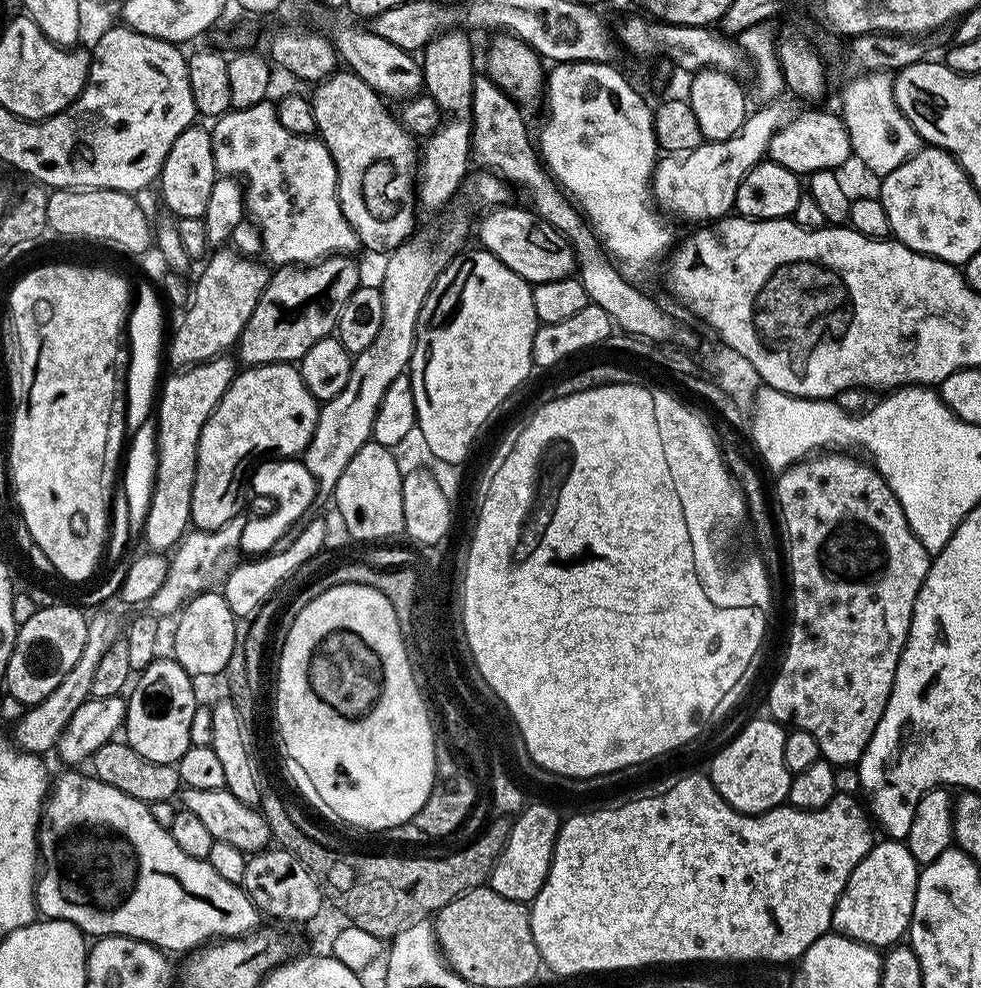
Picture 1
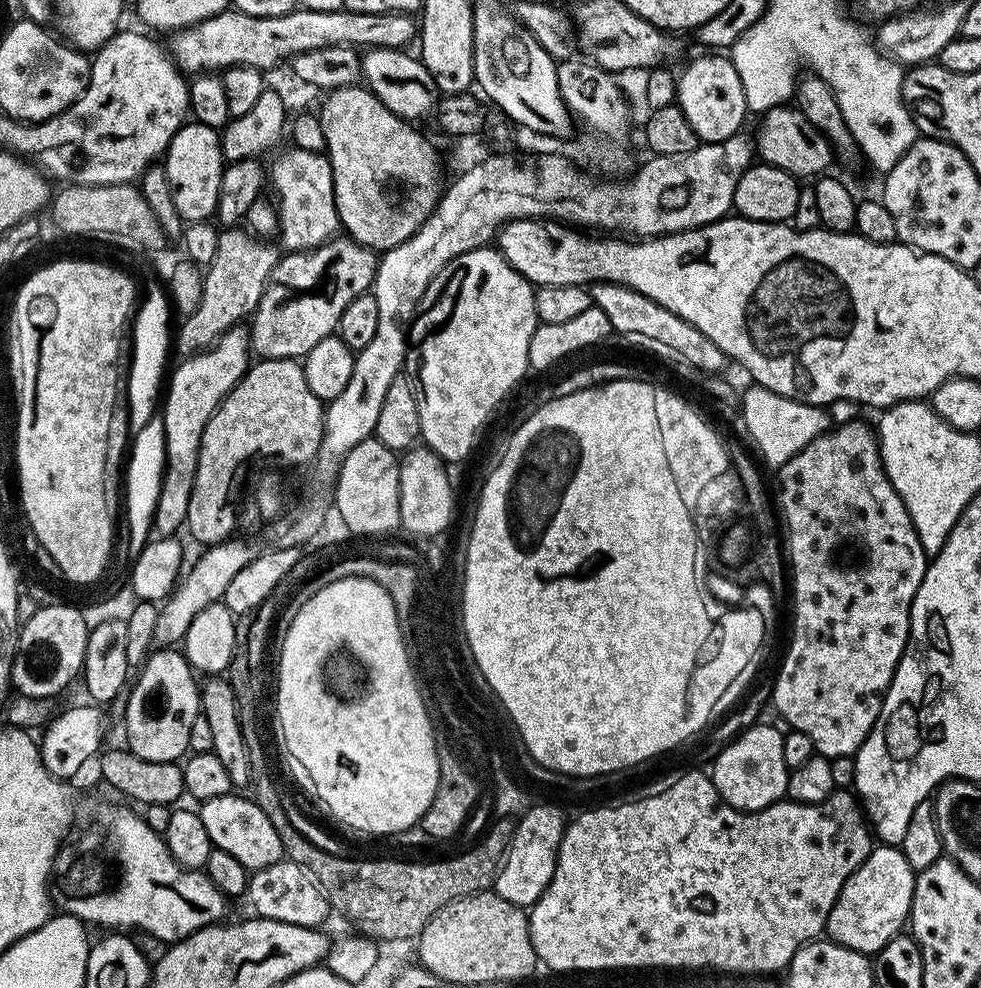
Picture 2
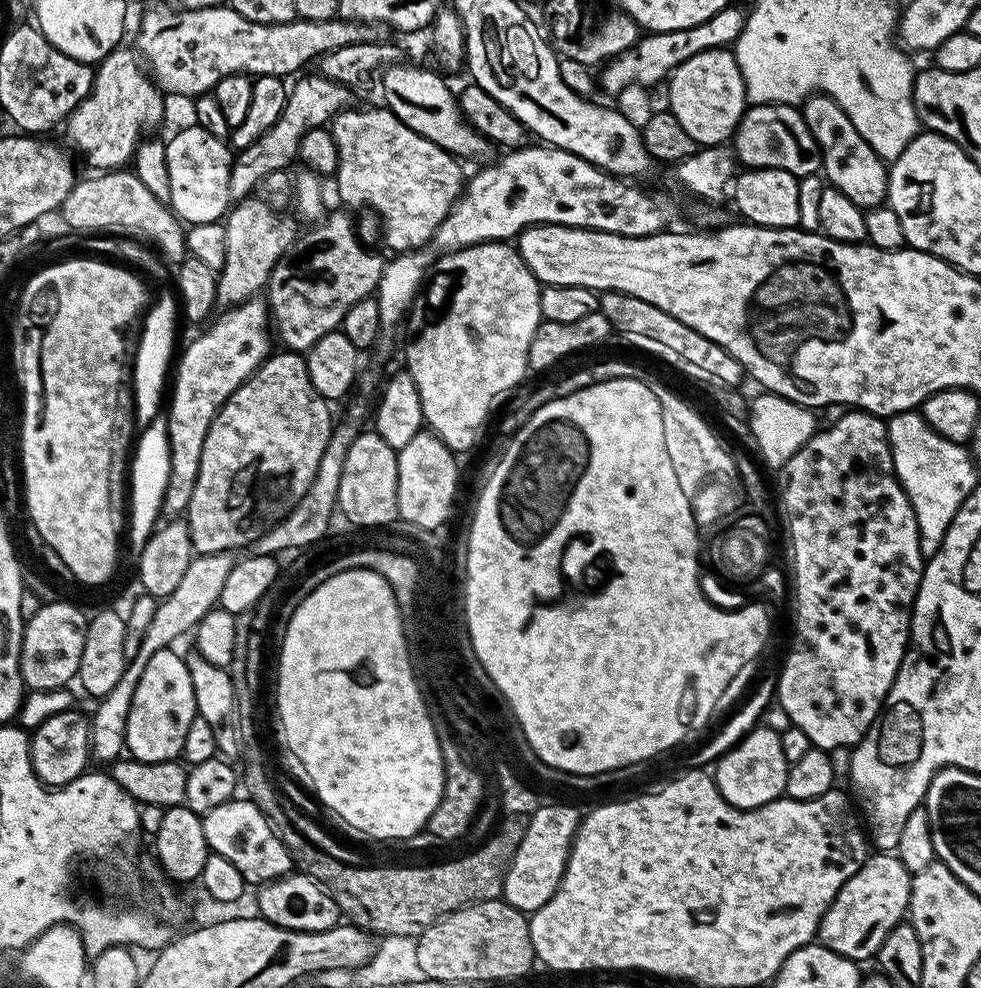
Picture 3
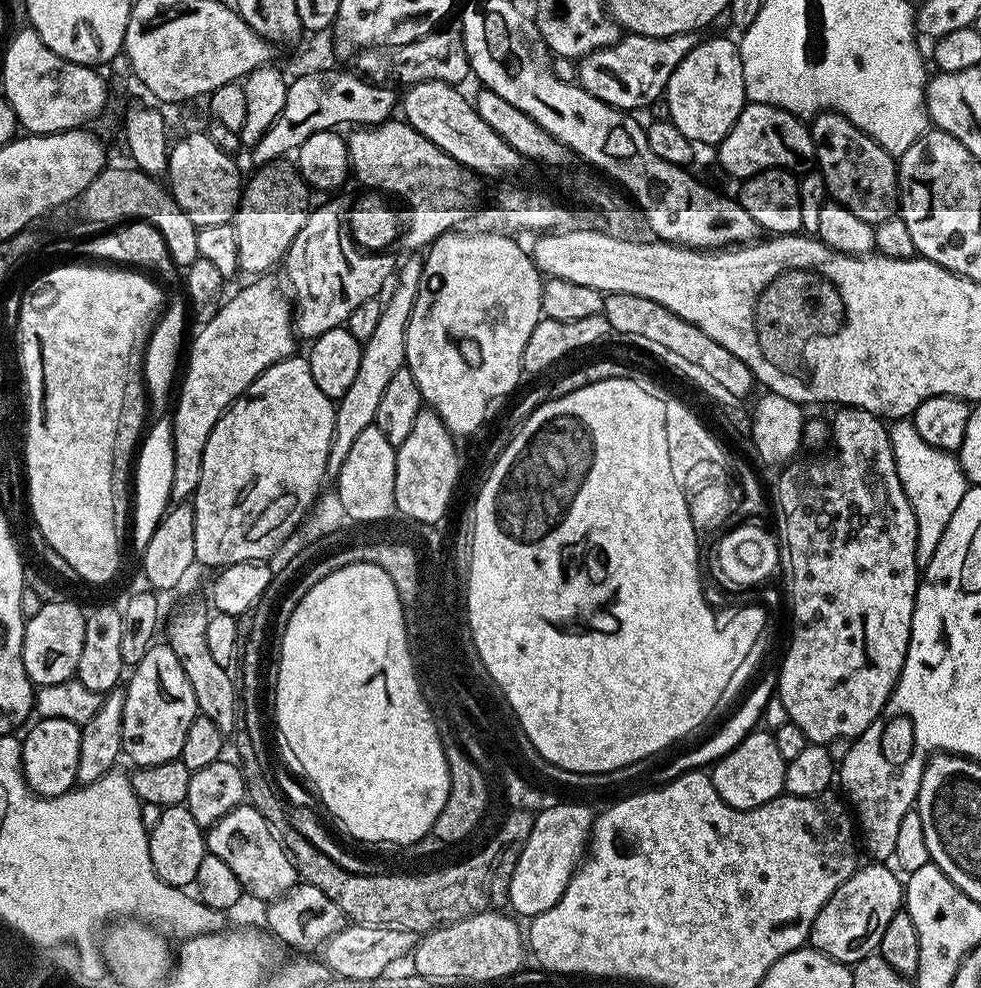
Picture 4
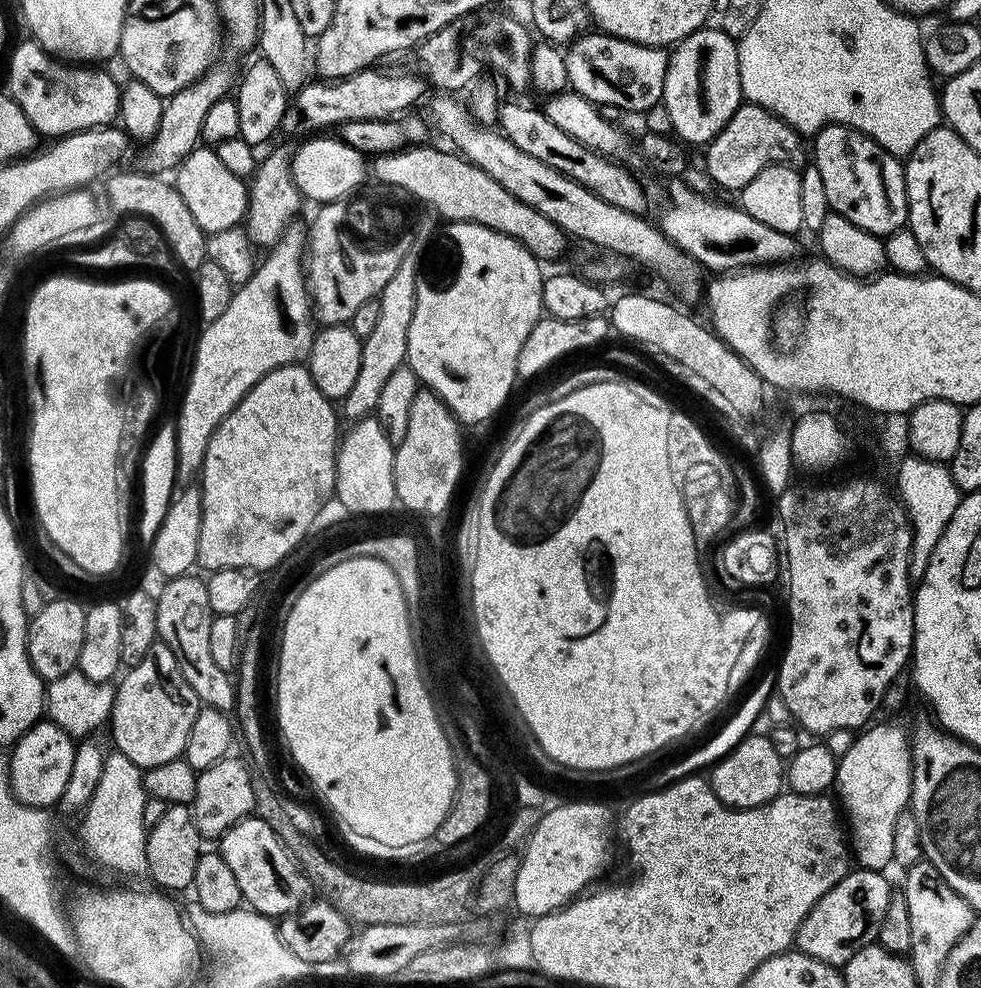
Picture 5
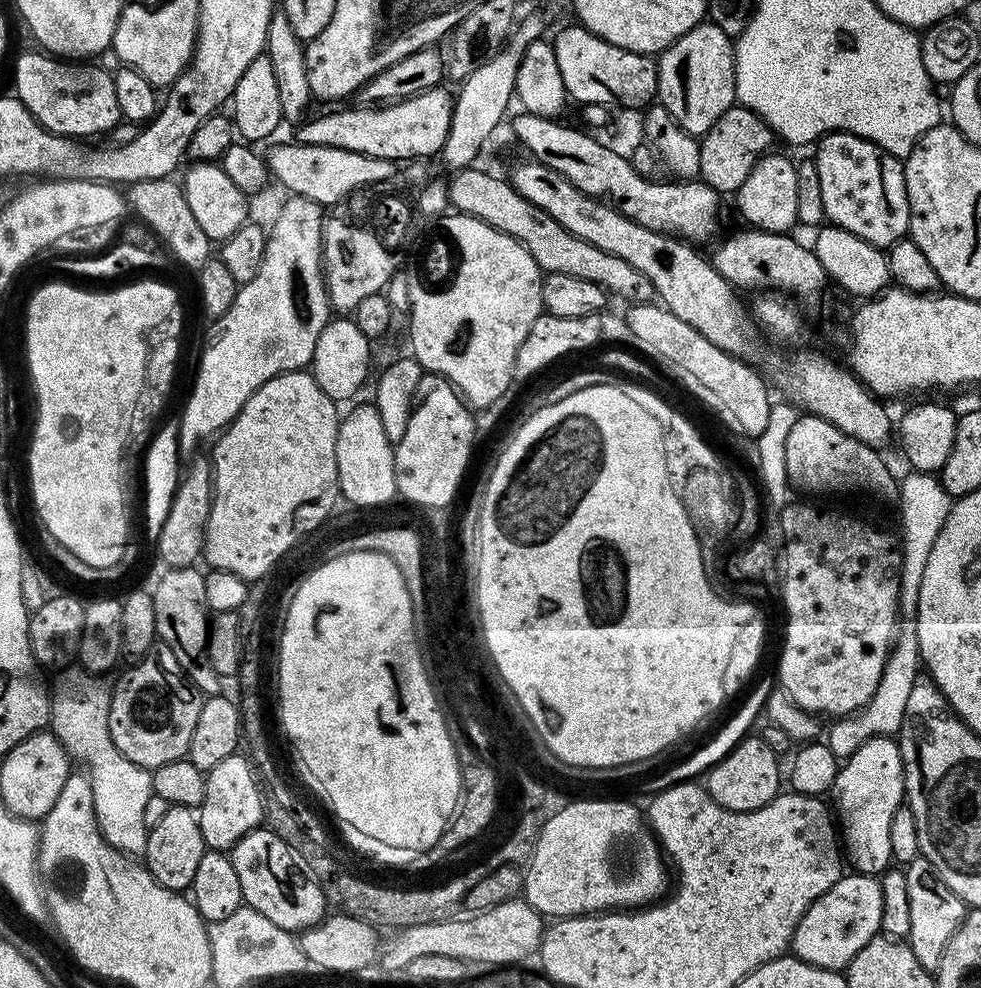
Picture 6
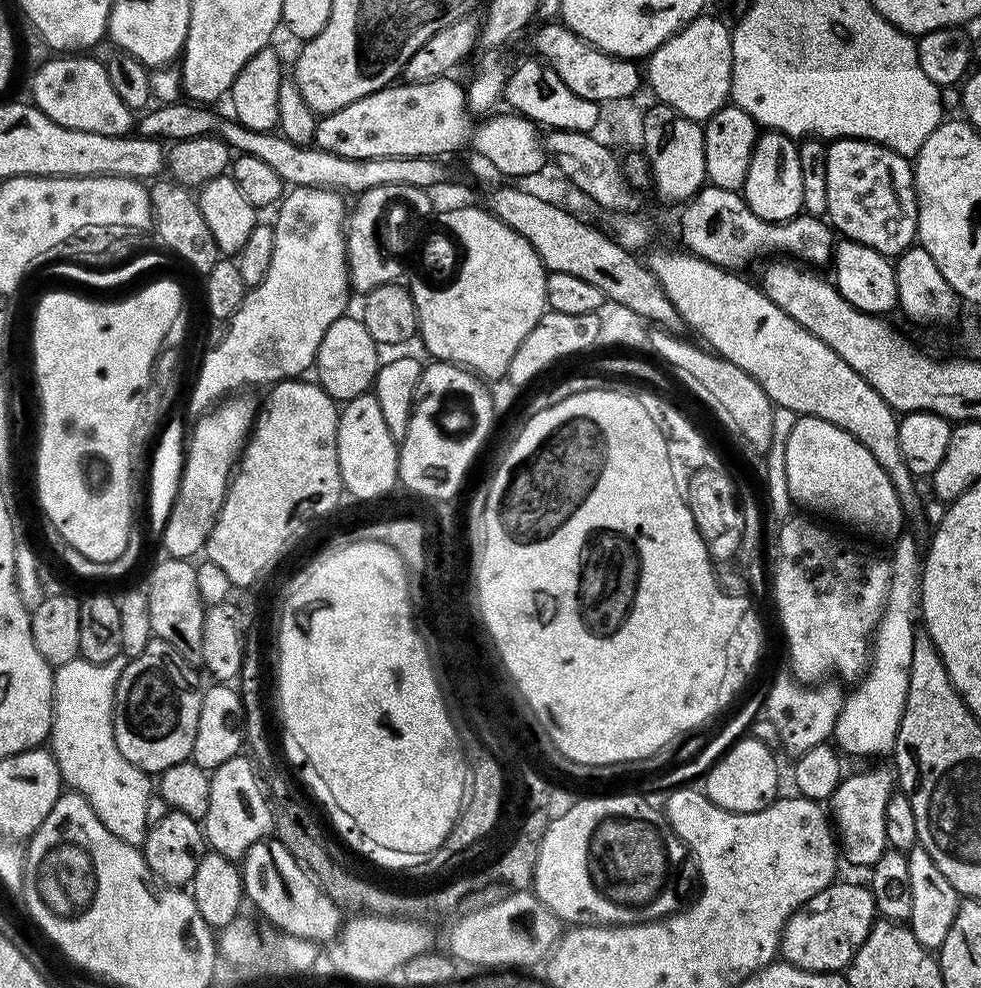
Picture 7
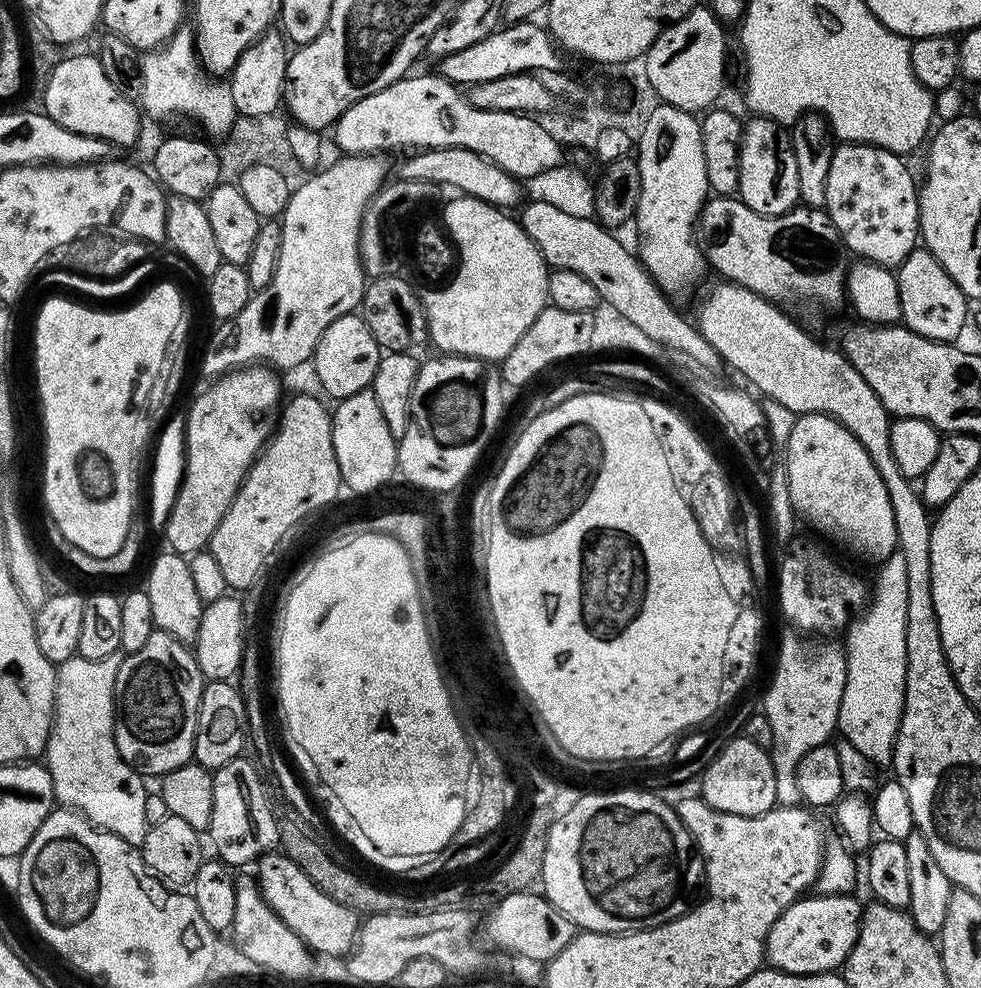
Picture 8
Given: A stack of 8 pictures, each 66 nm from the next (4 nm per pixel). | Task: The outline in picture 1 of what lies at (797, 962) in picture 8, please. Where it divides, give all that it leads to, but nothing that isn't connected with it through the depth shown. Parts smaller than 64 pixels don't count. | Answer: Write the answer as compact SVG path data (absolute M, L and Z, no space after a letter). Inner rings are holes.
M884 838L881 841L881 844L880 841L873 843L866 858L862 858L862 862L858 862L858 866L854 866L854 870L836 903L836 909L832 915L832 928L846 938L869 944L871 948L888 950L897 942L905 939L908 924L912 921L920 868L916 859L910 854L907 843L891 838Z

